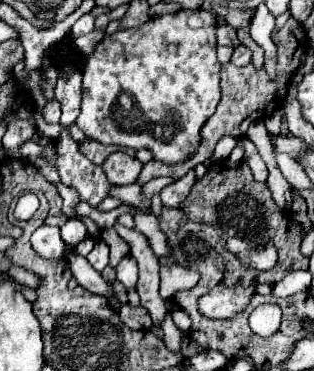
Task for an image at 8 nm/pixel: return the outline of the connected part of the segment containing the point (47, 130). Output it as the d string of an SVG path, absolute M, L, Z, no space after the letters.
M40 110L35 111L36 127L39 132L50 139L56 139L62 130L62 125L45 122Z

